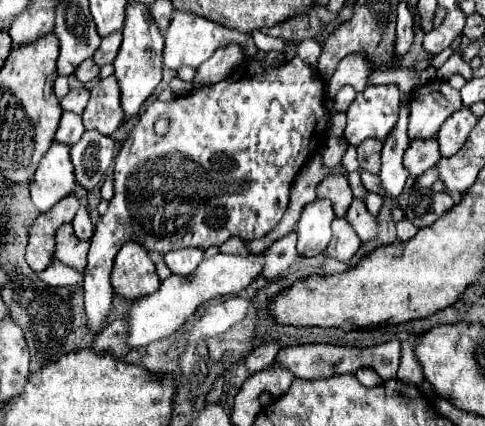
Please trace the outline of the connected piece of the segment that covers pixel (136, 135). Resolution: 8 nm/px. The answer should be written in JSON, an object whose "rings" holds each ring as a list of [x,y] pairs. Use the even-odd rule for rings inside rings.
{"rings":[[[299,57],[289,59],[279,69],[263,69],[251,59],[235,69],[231,77],[211,87],[199,87],[187,97],[177,97],[171,103],[153,101],[133,127],[129,149],[125,145],[115,159],[115,197],[111,199],[107,213],[99,217],[101,223],[97,221],[91,237],[83,281],[85,311],[91,333],[101,329],[109,315],[113,297],[113,259],[125,241],[137,241],[147,251],[165,255],[181,247],[219,247],[229,237],[265,237],[281,221],[289,203],[293,177],[307,157],[323,147],[327,129],[329,113],[325,109],[325,83],[319,75],[311,73],[309,65]],[[161,117],[167,117],[171,123],[165,135],[157,135],[153,129],[155,121]]]}

